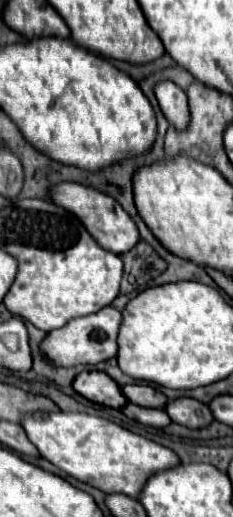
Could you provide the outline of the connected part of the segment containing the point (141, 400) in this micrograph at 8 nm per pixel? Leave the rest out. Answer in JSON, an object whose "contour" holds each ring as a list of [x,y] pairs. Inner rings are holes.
{"contour":[[[124,385],[122,393],[130,403],[136,403],[136,405],[142,405],[142,407],[164,409],[164,405],[168,401],[166,395],[162,395],[160,391],[148,387],[148,385]]]}

